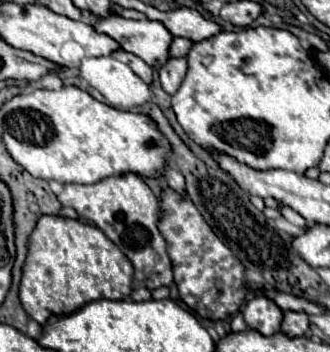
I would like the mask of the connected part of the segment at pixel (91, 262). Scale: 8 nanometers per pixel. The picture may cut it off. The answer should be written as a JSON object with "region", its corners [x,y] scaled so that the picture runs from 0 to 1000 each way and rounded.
{"region":[[[136,611],[88,673],[88,724],[70,759],[58,849],[118,923],[161,895],[221,895],[288,849],[385,849],[403,827],[403,753],[288,639]]]}

